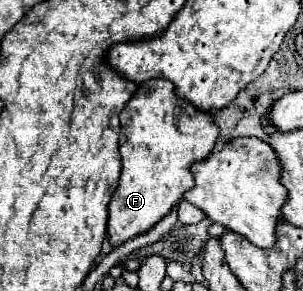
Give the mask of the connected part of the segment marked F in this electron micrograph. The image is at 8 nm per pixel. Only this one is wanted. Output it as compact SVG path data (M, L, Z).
M166 79L142 83L120 113L120 123L122 175L108 207L108 241L112 247L150 231L172 211L184 193L194 187L190 167L204 161L218 139L212 117L194 109L188 101L180 101Z

